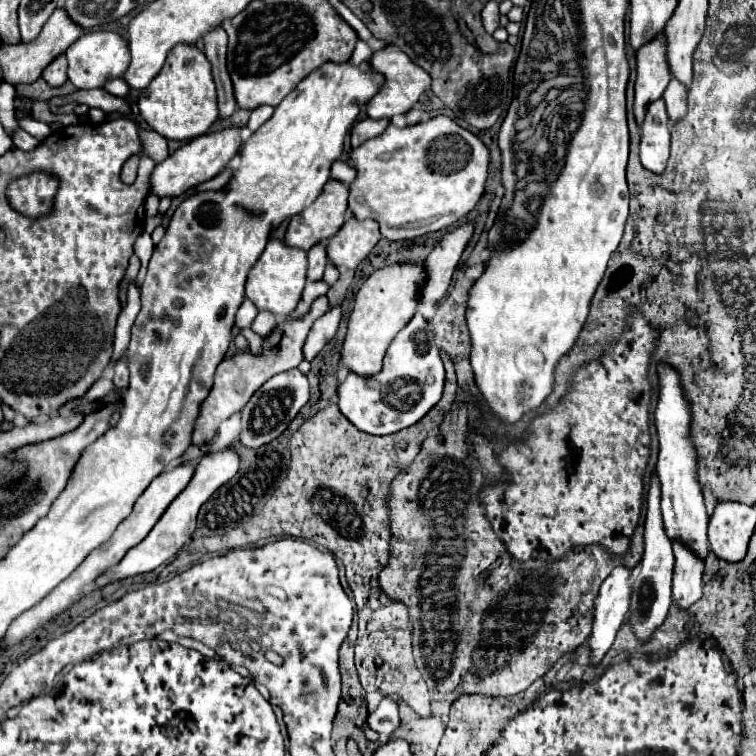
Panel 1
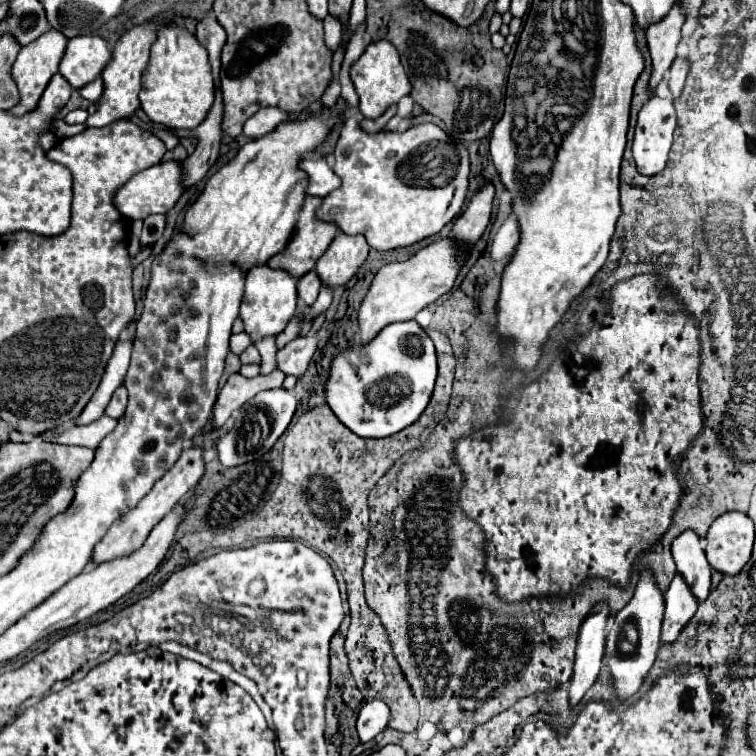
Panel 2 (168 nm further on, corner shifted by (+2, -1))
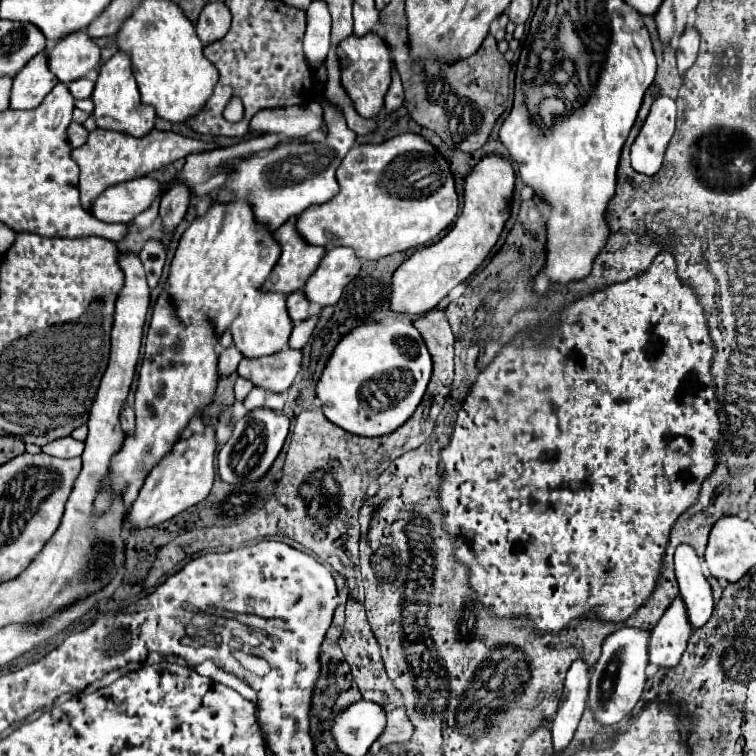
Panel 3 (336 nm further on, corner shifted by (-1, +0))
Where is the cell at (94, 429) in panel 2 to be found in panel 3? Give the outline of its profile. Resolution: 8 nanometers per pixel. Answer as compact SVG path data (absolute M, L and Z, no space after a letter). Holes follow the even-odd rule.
M67 436L67 438L59 438L59 440L49 442L47 446L43 446L43 452L57 456L57 458L75 458L75 456L81 456L83 446L85 446L83 442L77 442L71 436Z

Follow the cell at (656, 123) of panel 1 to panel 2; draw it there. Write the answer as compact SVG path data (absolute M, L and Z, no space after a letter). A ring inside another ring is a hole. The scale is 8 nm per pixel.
M650 97L638 113L634 135L634 161L642 175L656 175L666 167L672 133L676 127L674 103L662 97Z

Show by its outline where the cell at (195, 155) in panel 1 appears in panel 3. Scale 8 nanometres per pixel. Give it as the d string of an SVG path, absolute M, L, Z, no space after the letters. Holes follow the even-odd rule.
M135 178L107 188L89 208L89 214L101 222L131 222L147 210L159 196L161 184L153 178Z

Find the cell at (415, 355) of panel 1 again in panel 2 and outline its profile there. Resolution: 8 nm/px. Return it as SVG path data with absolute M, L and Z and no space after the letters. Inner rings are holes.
M416 321L392 323L368 345L342 351L326 383L326 401L336 417L360 437L390 437L412 425L428 407L438 377L436 349Z

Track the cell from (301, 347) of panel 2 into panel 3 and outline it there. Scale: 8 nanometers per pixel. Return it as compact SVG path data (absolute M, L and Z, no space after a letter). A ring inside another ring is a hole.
M285 348L275 356L265 356L259 360L243 358L237 368L237 374L241 378L251 380L253 386L281 394L293 384L301 366L301 358L301 352L291 348Z

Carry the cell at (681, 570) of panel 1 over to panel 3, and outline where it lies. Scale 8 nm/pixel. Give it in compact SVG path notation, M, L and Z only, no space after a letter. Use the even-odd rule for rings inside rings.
M681 598L667 608L659 624L651 632L649 640L649 662L661 668L673 668L679 664L687 640L691 636L691 626L687 624L685 604Z

